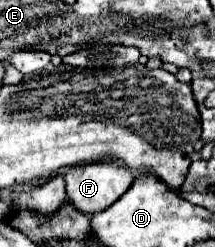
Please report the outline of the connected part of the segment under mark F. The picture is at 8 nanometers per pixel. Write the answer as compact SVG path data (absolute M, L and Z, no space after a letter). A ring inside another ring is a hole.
M94 163L94 165L78 165L68 169L64 179L66 179L68 201L74 205L74 209L92 215L116 203L132 185L134 175L124 165L118 165L118 163Z

